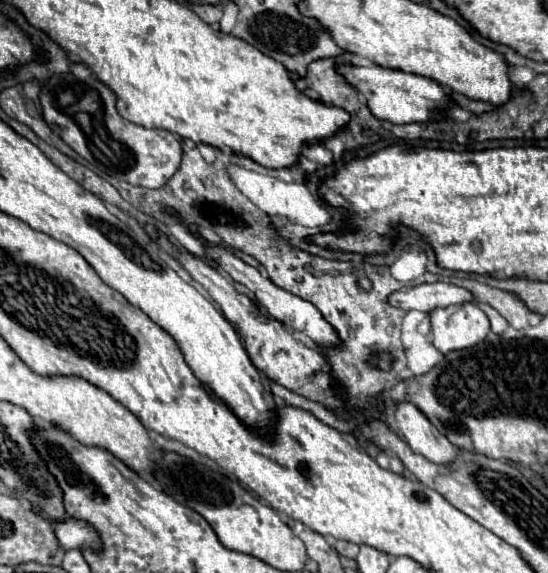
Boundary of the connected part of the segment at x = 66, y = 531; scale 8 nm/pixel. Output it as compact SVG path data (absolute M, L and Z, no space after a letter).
M68 518L66 522L54 522L54 532L58 534L58 542L64 550L70 550L70 548L98 550L100 548L100 538L96 530L86 522L78 522L74 518Z

